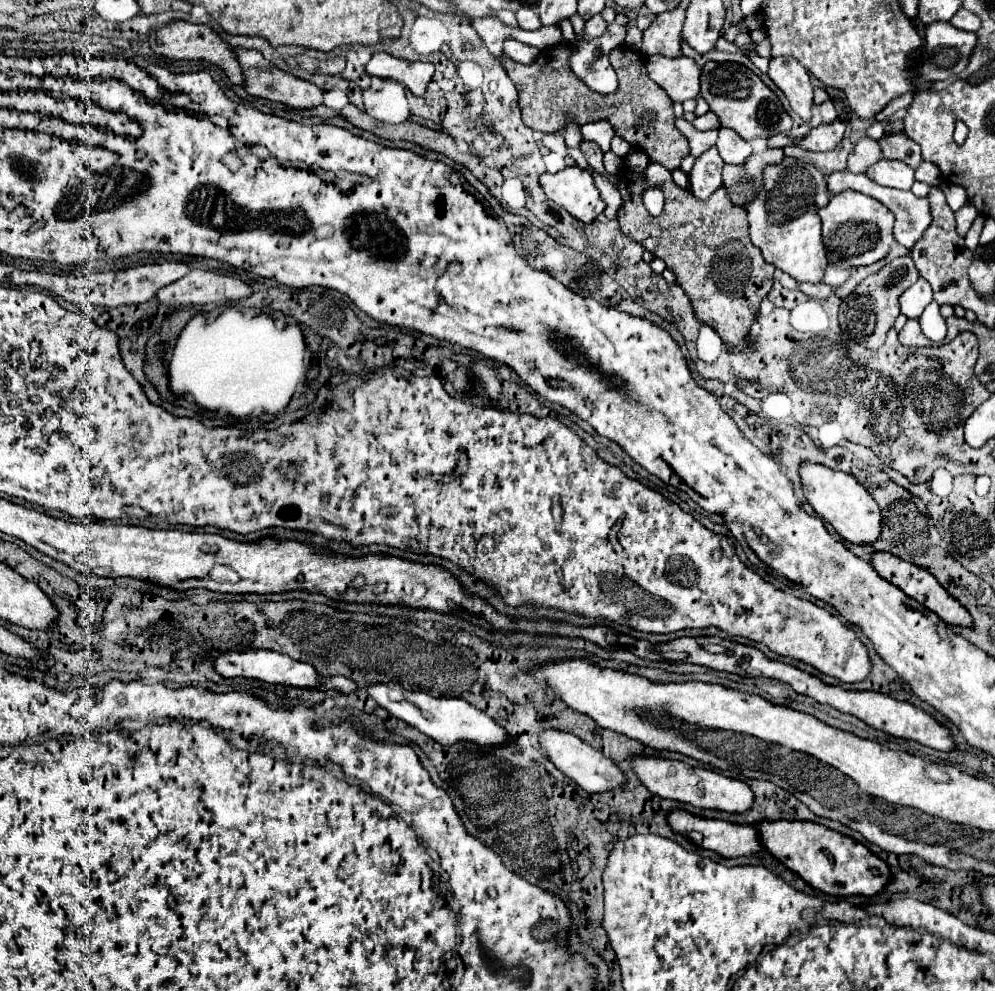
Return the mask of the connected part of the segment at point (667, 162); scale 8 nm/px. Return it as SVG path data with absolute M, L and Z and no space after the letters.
M558 44L550 50L542 50L534 64L520 66L516 60L508 60L508 56L502 52L500 62L518 88L524 124L540 132L558 132L564 126L566 118L576 120L580 126L586 122L606 120L612 124L616 136L624 138L630 146L642 148L652 162L658 162L668 170L678 170L682 158L690 154L690 144L674 124L672 100L660 86L656 86L656 82L648 78L646 64L640 54L624 46L610 52L610 64L614 66L620 80L618 90L612 94L598 94L590 90L582 80L578 80L570 70L570 54L570 44Z

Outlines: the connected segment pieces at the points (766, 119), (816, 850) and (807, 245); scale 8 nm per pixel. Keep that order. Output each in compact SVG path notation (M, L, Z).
M708 62L702 68L700 96L708 102L710 112L720 120L720 128L730 128L738 132L744 140L770 138L774 134L788 132L792 128L792 118L782 108L778 96L746 66L732 62Z
M778 820L756 826L760 826L758 832L764 848L816 890L834 896L876 896L878 890L884 890L892 882L892 872L884 860L874 856L864 844L822 824Z
M784 158L782 164L764 170L764 188L758 192L756 200L752 200L746 208L750 220L750 238L760 248L764 260L790 274L796 282L820 282L824 270L828 268L828 256L820 234L820 216L816 212L818 208L828 204L828 200L830 196L826 188L826 176L818 168L804 160Z

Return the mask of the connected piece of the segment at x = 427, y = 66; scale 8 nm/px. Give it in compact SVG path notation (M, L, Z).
M376 52L370 62L366 64L366 72L370 76L388 78L404 84L414 96L422 96L426 92L428 82L434 74L432 62L408 62L394 58L386 52Z

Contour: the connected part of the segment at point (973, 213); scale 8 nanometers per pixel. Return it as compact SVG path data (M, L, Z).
M966 203L960 210L954 213L956 220L956 231L960 236L964 237L970 229L973 221L979 215L975 206L970 203Z

